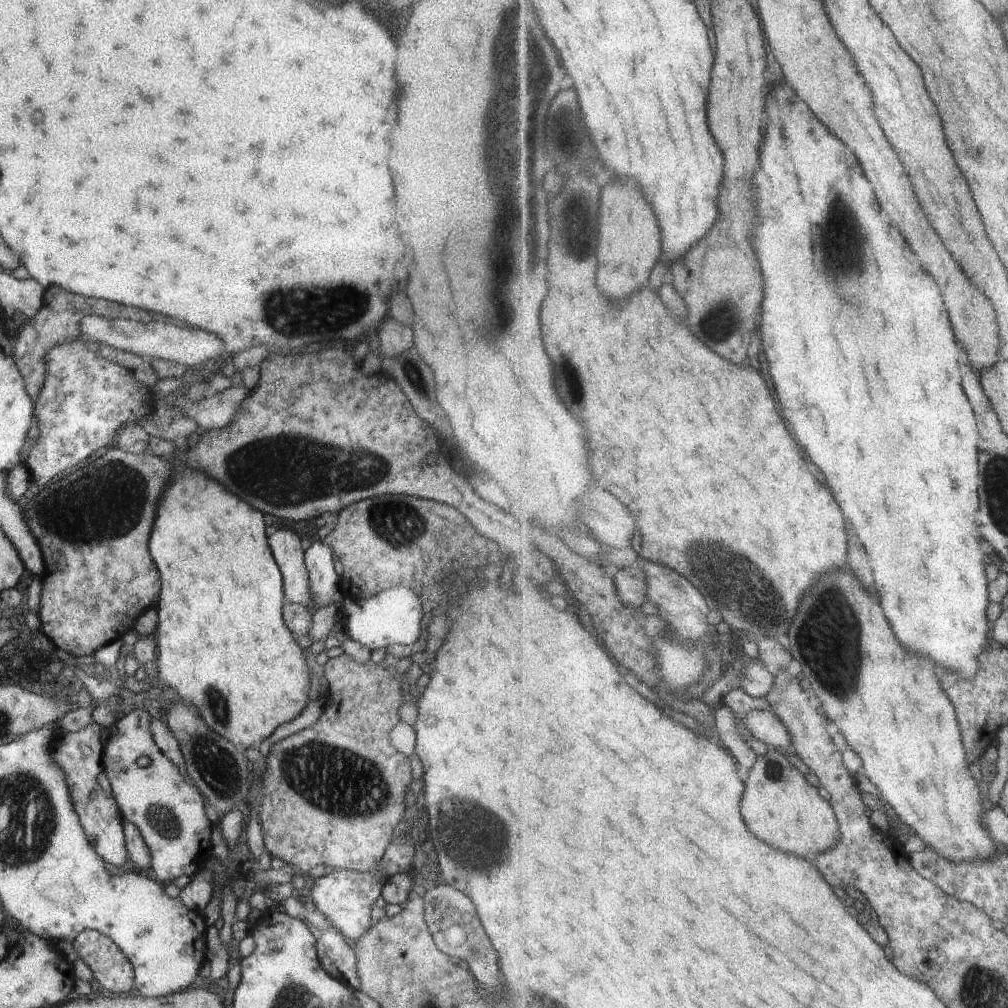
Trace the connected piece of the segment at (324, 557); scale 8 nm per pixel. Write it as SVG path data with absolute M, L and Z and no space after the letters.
M314 541L305 551L305 565L314 598L314 609L340 602L344 598L340 592L339 576L334 571L334 561L332 550L320 544L320 541Z

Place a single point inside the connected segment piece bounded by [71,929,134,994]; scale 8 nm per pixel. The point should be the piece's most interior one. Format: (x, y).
(111, 968)

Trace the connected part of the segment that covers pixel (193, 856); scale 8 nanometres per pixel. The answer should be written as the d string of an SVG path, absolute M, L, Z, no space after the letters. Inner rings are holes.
M143 709L121 715L110 728L111 734L103 747L101 760L124 822L138 828L150 850L149 875L159 883L169 885L176 878L193 877L206 868L213 856L210 848L213 822L206 815L205 797L196 786L180 776L178 768L156 746L150 732L150 719ZM143 756L150 759L148 767L136 764L136 760Z

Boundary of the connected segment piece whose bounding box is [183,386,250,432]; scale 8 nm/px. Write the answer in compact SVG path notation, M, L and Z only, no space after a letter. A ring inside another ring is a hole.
M234 386L221 392L213 392L200 401L189 403L183 409L187 416L196 421L201 432L224 428L234 419L236 410L246 395L250 394L245 386Z

